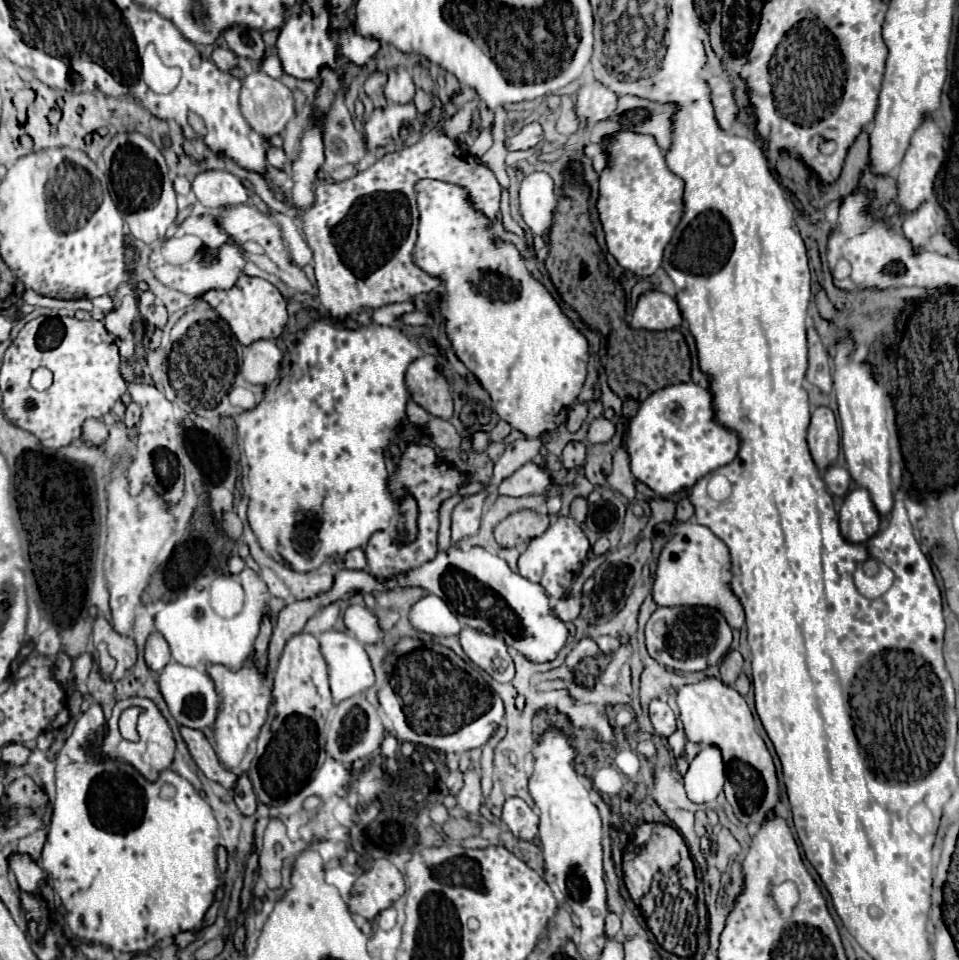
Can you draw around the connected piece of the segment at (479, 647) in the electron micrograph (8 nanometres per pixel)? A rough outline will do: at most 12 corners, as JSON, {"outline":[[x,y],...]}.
{"outline":[[462,628],[466,656],[496,682],[514,678],[502,638]]}

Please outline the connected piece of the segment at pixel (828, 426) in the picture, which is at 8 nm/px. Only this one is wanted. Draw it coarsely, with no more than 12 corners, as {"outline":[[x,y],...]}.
{"outline":[[818,406],[808,446],[820,470],[836,460],[840,434],[834,412]]}

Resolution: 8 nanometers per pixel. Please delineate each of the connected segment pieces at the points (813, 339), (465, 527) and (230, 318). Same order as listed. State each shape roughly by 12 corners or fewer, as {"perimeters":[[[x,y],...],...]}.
{"perimeters":[[[808,330],[808,382],[832,392],[830,356]],[[486,490],[464,496],[452,512],[452,540],[478,532]],[[242,276],[204,300],[242,346],[278,338],[284,296],[264,278]]]}

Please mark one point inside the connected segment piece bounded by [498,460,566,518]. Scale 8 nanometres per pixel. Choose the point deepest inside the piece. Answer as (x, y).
(531, 480)

